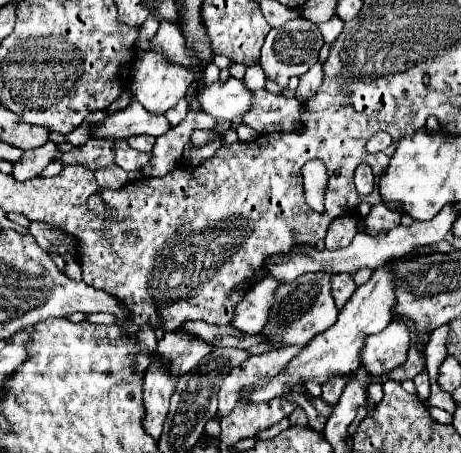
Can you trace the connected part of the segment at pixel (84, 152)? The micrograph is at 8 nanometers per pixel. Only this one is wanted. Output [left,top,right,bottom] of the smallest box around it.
[56,140,116,170]

